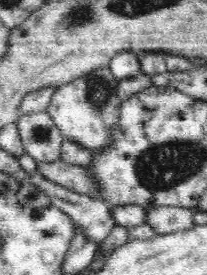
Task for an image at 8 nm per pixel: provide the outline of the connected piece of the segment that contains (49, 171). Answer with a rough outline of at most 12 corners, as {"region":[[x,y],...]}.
{"region":[[58,159],[38,163],[48,180],[95,197],[87,167]]}

